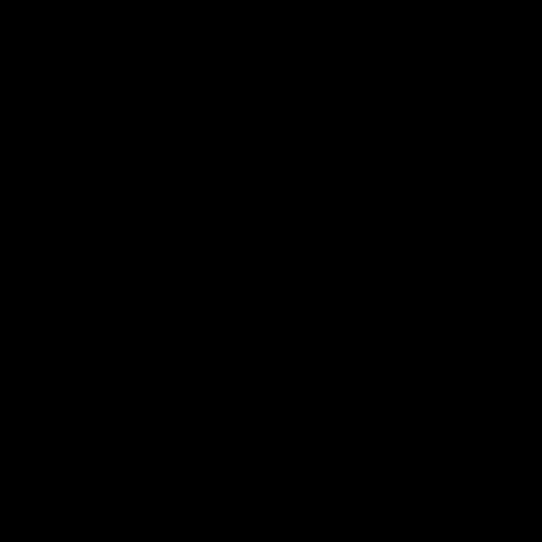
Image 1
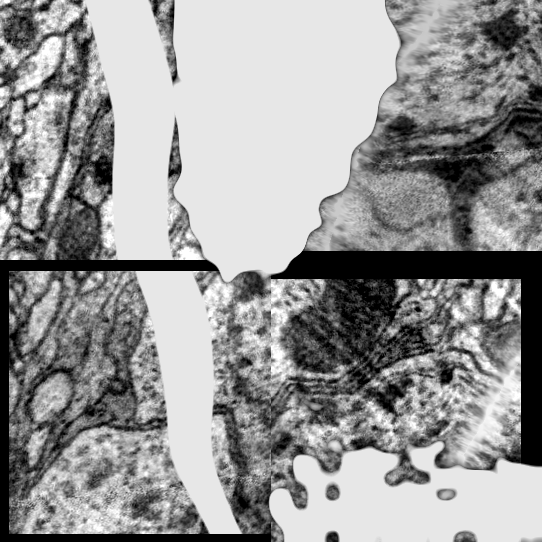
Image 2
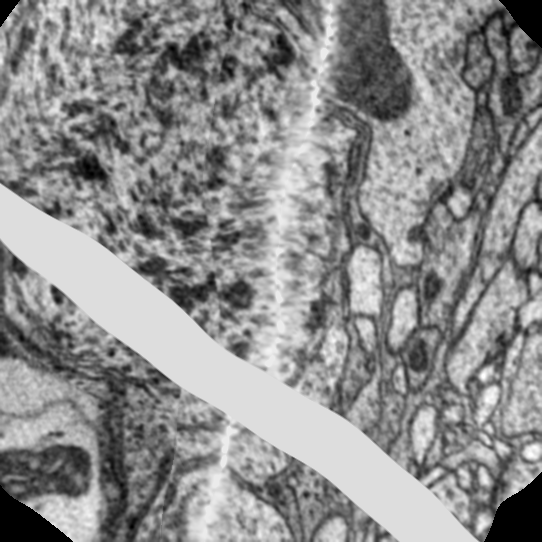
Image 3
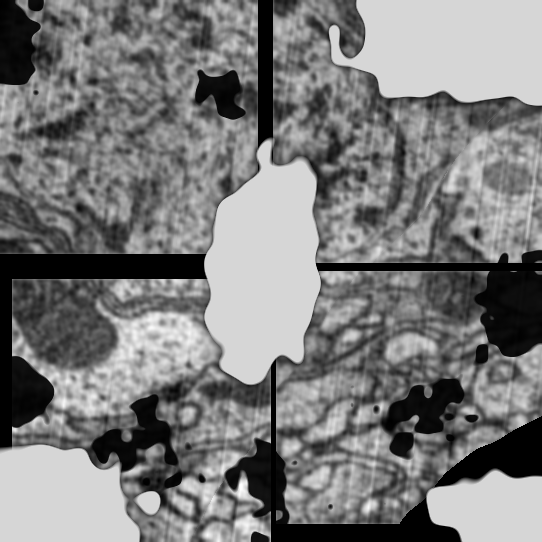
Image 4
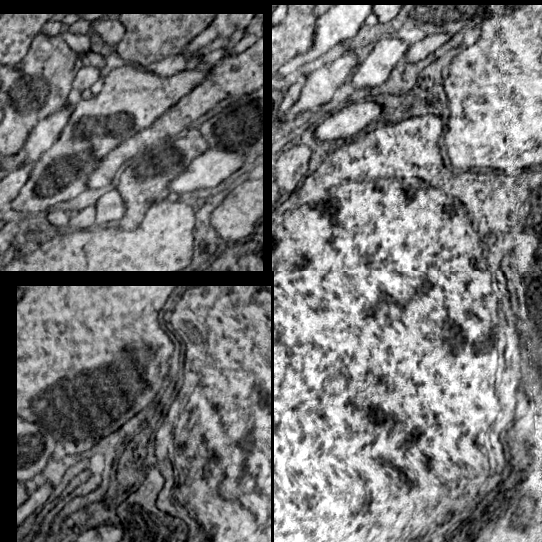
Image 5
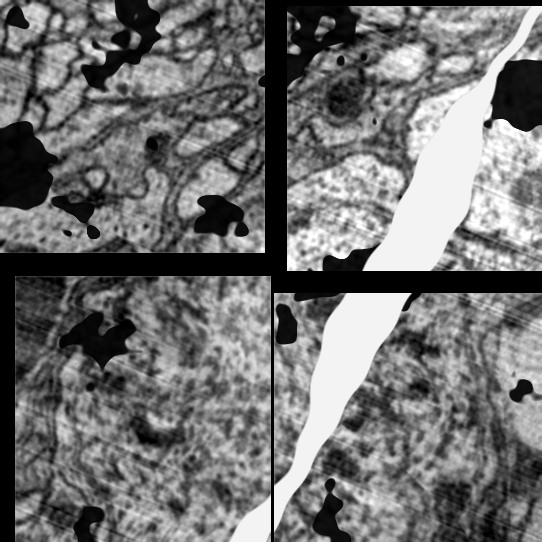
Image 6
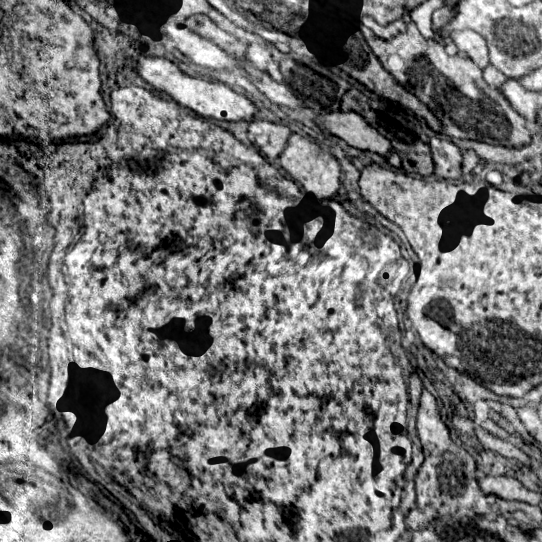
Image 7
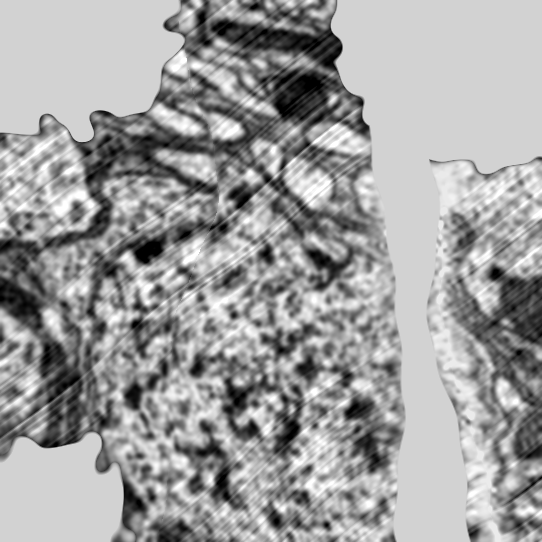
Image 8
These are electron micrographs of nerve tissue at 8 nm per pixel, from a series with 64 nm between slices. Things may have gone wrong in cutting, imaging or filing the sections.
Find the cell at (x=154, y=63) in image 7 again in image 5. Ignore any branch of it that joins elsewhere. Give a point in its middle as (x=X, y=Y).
(x=343, y=125)

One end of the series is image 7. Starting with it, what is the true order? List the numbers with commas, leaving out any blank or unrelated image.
7, 8, 5, 2, 3, 6, 4

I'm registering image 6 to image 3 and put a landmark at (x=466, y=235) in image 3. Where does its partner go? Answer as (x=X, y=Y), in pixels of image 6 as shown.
(x=104, y=152)

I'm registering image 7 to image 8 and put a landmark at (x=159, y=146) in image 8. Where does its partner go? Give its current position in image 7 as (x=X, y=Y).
(x=165, y=65)

